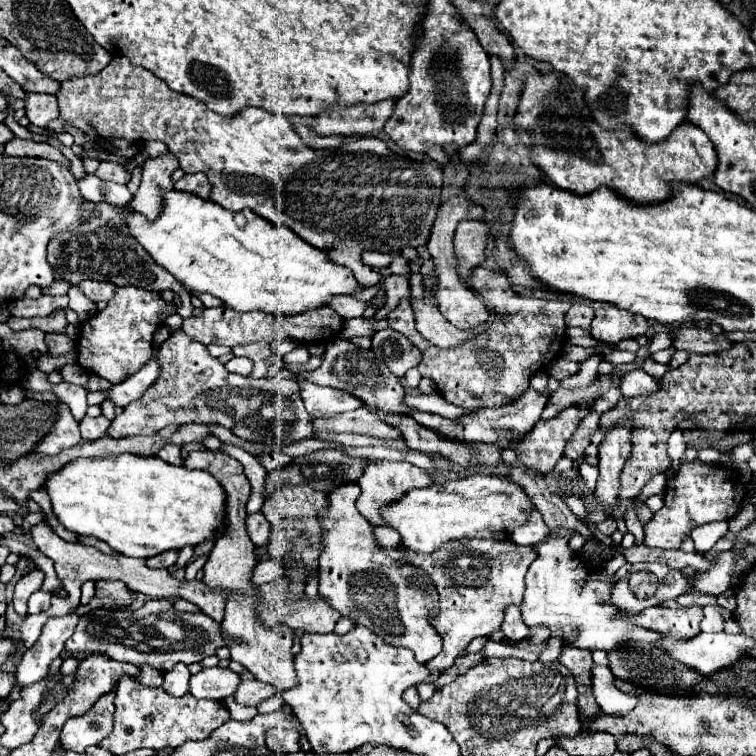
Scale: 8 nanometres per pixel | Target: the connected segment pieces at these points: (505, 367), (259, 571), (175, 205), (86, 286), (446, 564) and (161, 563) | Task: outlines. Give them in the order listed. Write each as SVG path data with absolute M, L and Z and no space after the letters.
M475 268L469 278L469 286L479 292L495 312L495 320L487 326L487 330L475 334L467 342L455 348L439 348L431 346L417 330L413 322L411 304L403 298L395 310L389 312L389 326L401 334L405 334L423 354L417 370L423 378L429 378L437 384L443 398L455 406L463 408L495 408L507 402L493 402L495 394L503 394L509 400L523 394L529 388L529 380L537 370L547 368L553 360L559 358L565 345L565 314L571 308L569 300L537 300L525 298L511 290L505 274L487 268Z
M271 558L271 560L259 562L259 566L257 566L255 572L253 572L253 582L255 582L257 586L261 586L261 584L267 584L267 582L279 580L281 576L283 576L283 564L281 564L281 562L275 562L275 560Z
M165 190L163 208L155 220L145 218L141 212L131 206L123 208L123 220L127 222L129 232L141 242L141 246L153 256L157 264L167 268L187 290L209 292L223 300L225 306L235 308L239 312L261 310L271 314L299 314L303 310L323 306L333 294L351 294L357 292L359 286L353 278L353 272L345 266L333 264L327 256L303 242L297 234L287 230L285 226L271 226L265 218L259 218L251 210L241 210L239 214L225 210L217 202L209 202L199 198L197 194Z
M85 280L79 284L81 290L87 294L89 300L93 302L109 302L115 292L117 292L117 286L113 282L97 282L97 280Z
M461 538L451 546L443 546L435 554L411 554L401 546L413 566L423 568L435 582L441 594L441 614L433 620L437 632L443 638L443 650L433 660L427 662L427 668L447 670L453 666L455 658L467 648L467 644L477 636L489 636L499 630L503 620L503 608L509 604L519 604L525 590L525 574L529 564L535 558L533 546L511 548L507 540L479 540L479 538Z
M167 550L167 552L161 552L157 556L147 558L147 566L151 566L151 568L169 568L177 562L177 558L179 558L179 550Z

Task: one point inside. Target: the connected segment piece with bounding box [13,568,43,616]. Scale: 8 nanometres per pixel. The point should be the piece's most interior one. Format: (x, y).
(33, 581)

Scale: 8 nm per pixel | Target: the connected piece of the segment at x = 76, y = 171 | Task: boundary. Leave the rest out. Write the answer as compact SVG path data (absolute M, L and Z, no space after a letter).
M49 137L46 142L58 148L63 153L63 155L71 162L71 171L73 172L73 175L75 176L75 178L77 178L77 180L85 178L87 174L84 170L83 163L73 153L71 147L62 145L61 143L59 143L58 139L54 137Z

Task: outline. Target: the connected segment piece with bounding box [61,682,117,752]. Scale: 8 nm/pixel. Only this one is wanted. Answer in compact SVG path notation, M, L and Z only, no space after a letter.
M117 682L113 684L113 690L109 694L103 694L91 706L91 710L65 722L65 728L61 730L61 744L65 750L85 752L87 746L99 746L99 742L105 740L107 734L111 734L115 696L117 696Z

